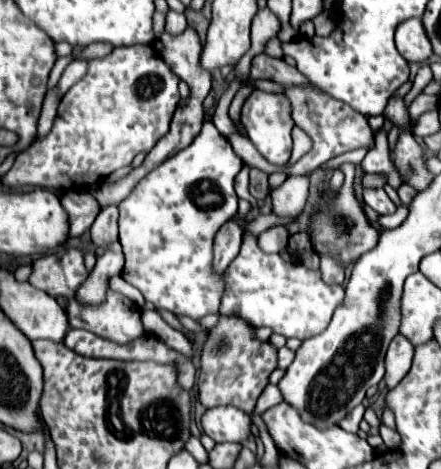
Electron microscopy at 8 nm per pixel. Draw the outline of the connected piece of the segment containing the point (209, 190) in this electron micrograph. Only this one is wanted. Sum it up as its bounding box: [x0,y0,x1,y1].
[119,122,243,320]

